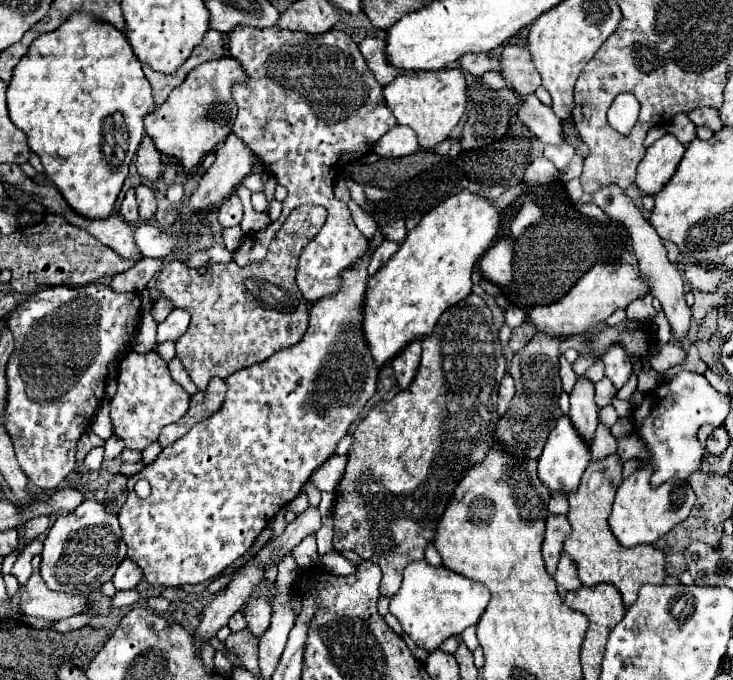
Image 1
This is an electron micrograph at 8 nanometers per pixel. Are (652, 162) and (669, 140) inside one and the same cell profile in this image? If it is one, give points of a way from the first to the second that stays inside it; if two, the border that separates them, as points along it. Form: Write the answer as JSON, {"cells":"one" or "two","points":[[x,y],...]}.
{"cells":"one","points":[[664,158]]}

